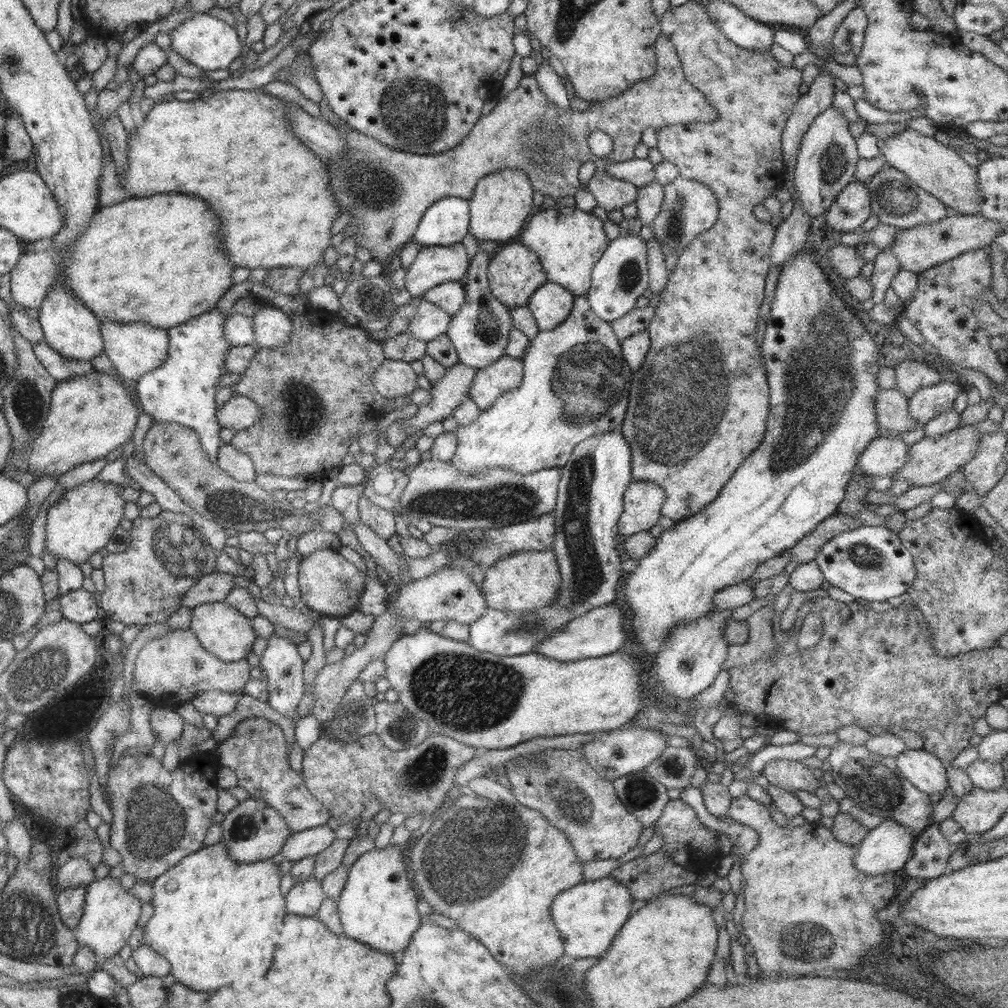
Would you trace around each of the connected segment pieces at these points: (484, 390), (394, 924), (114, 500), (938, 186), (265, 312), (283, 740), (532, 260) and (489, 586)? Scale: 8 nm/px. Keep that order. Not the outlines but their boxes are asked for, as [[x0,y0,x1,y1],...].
[[470,356,523,411],[337,846,421,955],[45,479,125,563],[880,129,979,215],[251,306,292,349],[215,717,330,833],[487,242,547,307],[482,549,561,613]]

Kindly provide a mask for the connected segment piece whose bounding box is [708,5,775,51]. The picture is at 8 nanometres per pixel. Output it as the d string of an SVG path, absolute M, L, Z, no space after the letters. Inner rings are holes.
M725 5L722 10L710 12L708 16L734 44L742 48L768 51L775 43L772 27L754 20L732 5Z

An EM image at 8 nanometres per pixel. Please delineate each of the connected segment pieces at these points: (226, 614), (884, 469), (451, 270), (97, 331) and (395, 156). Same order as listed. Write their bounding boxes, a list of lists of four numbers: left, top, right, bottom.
[[191,601,257,662],[856,437,910,477],[404,242,468,297],[38,282,104,360],[328,35,717,264]]

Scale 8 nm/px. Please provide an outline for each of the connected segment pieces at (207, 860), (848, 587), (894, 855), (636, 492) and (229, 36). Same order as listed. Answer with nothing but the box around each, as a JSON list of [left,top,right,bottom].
[[143,841,287,992],[813,524,916,603],[855,819,915,876],[617,480,666,536],[170,13,244,70]]

